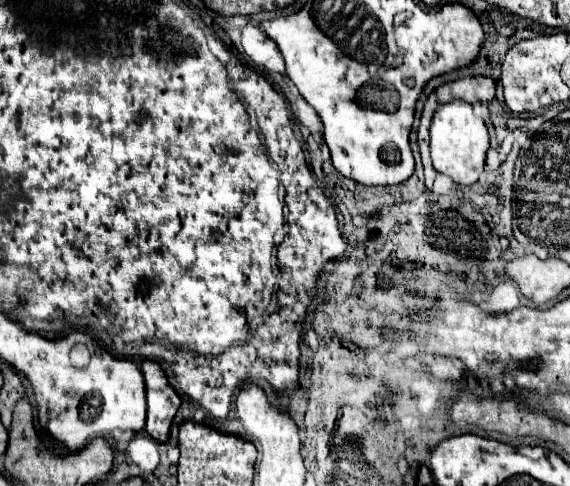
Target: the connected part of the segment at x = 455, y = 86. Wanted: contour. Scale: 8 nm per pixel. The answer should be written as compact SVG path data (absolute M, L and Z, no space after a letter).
M476 75L476 77L464 77L464 79L448 81L430 93L430 97L424 105L424 113L422 113L420 129L418 129L420 155L422 155L422 161L430 173L432 173L432 167L430 167L430 155L428 155L428 127L430 127L430 121L432 121L436 107L440 103L446 103L452 99L464 99L468 103L476 103L476 101L486 103L486 101L494 99L494 87L496 87L496 83L492 79Z

